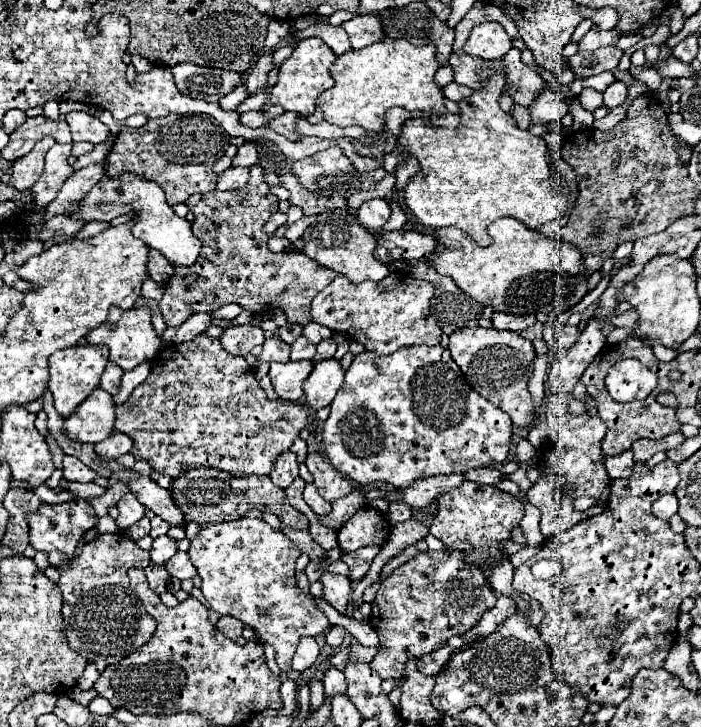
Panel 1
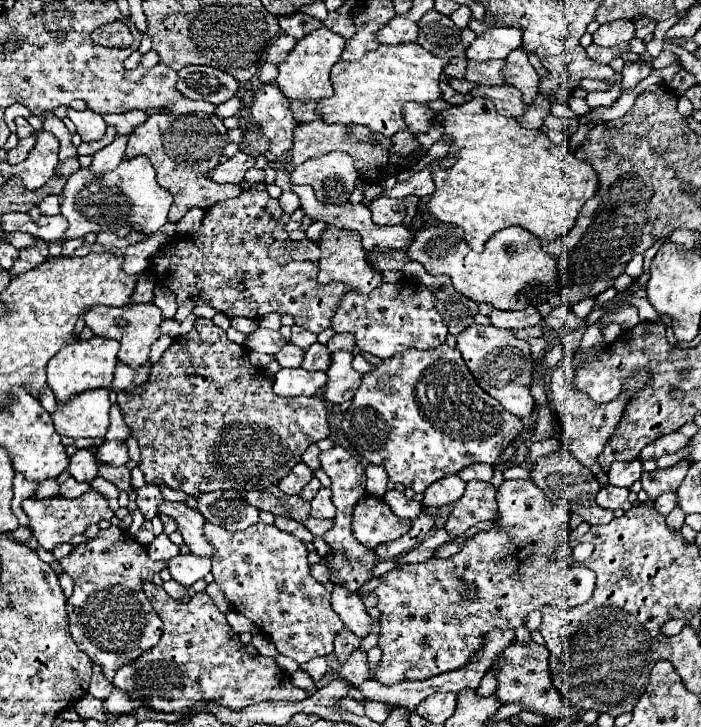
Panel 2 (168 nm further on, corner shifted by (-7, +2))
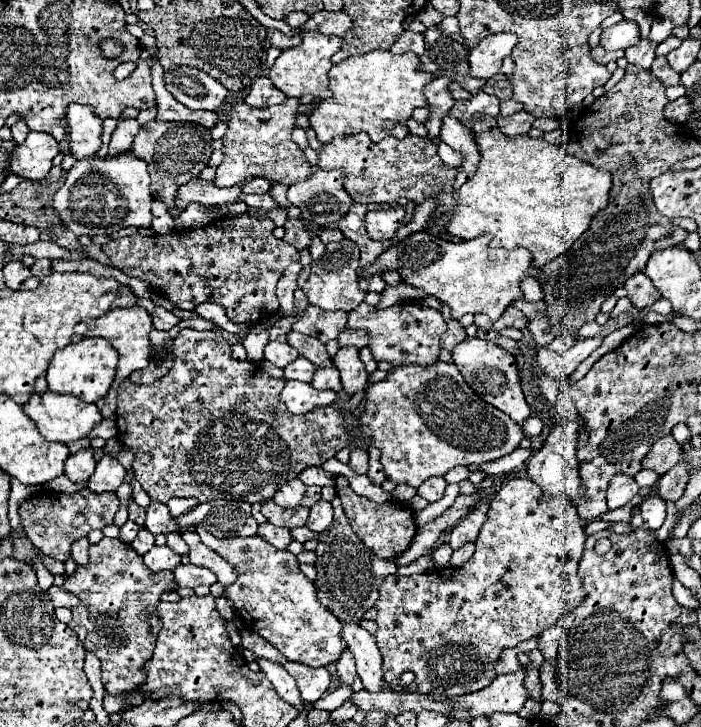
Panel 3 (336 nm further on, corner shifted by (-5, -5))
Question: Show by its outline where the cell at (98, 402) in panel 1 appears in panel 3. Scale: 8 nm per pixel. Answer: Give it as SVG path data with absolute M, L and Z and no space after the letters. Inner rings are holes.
M43 393L43 395L33 395L25 405L23 405L25 413L35 421L39 433L47 439L47 441L59 441L59 443L69 443L69 441L77 441L83 437L89 437L89 433L101 423L103 415L101 409L95 403L85 403L73 395L57 395L57 393Z

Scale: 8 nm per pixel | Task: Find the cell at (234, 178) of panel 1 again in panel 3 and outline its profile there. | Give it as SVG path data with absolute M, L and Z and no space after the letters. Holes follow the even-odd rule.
M255 177L253 181L243 185L243 193L267 193L269 189L271 189L271 183L261 177Z

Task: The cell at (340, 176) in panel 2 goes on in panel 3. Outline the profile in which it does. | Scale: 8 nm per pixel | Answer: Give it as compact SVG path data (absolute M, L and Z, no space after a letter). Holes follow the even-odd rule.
M317 169L305 181L299 181L287 189L289 203L301 209L301 217L319 225L327 225L345 217L353 199L343 187L345 171L341 169Z

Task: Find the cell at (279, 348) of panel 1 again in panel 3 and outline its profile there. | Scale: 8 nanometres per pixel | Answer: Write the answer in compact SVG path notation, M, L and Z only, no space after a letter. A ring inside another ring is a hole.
M297 357L293 363L289 363L285 367L285 379L297 379L297 381L305 381L311 383L315 365L311 361L305 361L303 357Z

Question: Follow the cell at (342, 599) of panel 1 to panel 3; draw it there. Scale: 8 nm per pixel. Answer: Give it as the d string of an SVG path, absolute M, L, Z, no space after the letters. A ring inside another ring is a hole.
M343 623L341 635L349 651L355 655L357 673L363 681L363 687L367 691L379 691L383 671L381 671L381 651L377 647L375 635L365 631L359 623Z

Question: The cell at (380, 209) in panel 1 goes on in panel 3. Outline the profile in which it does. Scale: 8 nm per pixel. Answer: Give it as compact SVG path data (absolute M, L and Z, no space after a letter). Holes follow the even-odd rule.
M389 207L389 209L373 209L365 217L365 227L371 239L381 241L381 239L393 239L401 221L405 219L405 207Z

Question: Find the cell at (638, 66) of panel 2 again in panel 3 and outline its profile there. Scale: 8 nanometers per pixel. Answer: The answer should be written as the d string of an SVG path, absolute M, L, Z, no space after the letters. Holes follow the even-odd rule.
M641 39L637 45L625 49L625 59L629 61L629 65L649 69L655 59L655 47L657 47L657 43L651 43L649 39Z

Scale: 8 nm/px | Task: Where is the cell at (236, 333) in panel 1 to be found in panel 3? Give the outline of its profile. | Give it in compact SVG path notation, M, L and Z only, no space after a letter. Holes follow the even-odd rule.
M269 341L263 351L263 359L271 361L277 367L287 367L291 361L295 361L299 353L289 345L289 343L279 343L279 341Z

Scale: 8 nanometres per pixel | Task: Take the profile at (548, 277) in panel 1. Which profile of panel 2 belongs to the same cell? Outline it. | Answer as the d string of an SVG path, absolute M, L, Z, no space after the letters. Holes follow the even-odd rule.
M449 224L429 226L415 234L411 246L407 248L407 258L423 264L429 274L449 276L453 280L453 288L457 294L473 302L487 302L497 310L515 310L515 308L527 308L527 304L537 306L539 302L547 302L549 292L553 292L553 286L557 284L557 260L541 250L541 240L535 234L519 226L511 226L505 228L503 232L497 232L493 238L487 240L485 250L481 254L469 248L469 244L465 242L465 232L459 226Z

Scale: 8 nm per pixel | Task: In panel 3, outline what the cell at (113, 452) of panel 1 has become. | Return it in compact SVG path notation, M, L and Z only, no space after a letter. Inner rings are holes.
M117 437L107 439L105 445L105 455L103 459L97 463L95 473L91 475L87 487L95 493L103 493L103 491L115 491L123 479L125 479L125 467L117 461L117 453L121 449L121 441Z

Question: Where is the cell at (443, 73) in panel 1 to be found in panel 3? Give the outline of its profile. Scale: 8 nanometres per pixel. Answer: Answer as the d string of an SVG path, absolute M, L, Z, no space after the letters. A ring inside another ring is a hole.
M449 113L443 117L443 127L441 127L439 139L443 143L447 143L449 147L453 147L455 151L465 155L463 165L459 167L455 183L453 183L453 191L457 191L465 181L469 181L473 177L473 173L477 169L477 163L479 163L477 143L473 139L471 131L463 123L459 123L459 119L453 119Z

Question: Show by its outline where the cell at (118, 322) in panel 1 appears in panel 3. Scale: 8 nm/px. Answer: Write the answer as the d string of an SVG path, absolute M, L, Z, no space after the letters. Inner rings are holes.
M133 307L133 309L111 309L107 315L97 317L97 319L87 319L77 323L75 333L83 335L83 337L103 337L107 339L119 353L119 360L116 368L115 380L111 386L109 393L96 402L101 409L104 419L115 418L117 407L118 388L129 375L131 371L137 369L145 369L149 365L149 355L153 353L153 343L149 341L149 333L153 329L153 321L151 315L143 309L143 307Z

